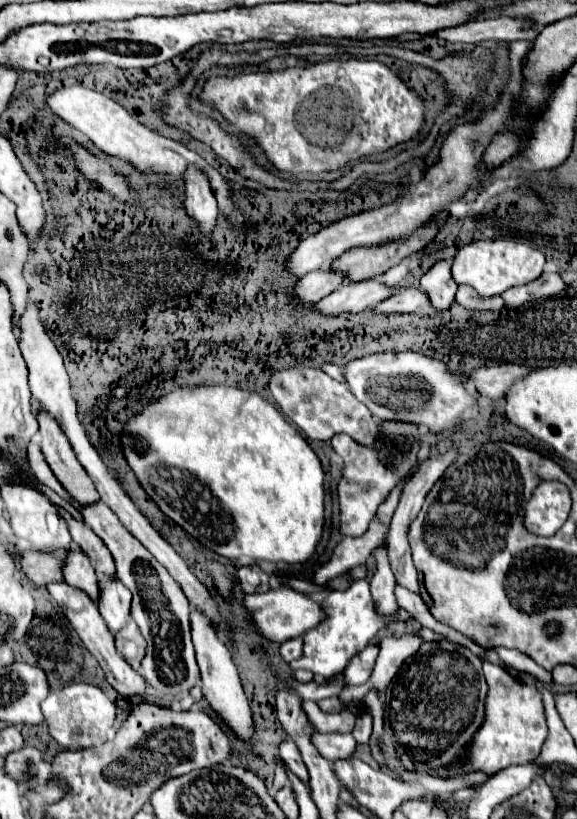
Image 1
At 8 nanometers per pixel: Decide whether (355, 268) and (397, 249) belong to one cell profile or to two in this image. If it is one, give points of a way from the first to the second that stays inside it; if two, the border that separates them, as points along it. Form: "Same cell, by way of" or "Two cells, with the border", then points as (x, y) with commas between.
Same cell, by way of (377, 260)

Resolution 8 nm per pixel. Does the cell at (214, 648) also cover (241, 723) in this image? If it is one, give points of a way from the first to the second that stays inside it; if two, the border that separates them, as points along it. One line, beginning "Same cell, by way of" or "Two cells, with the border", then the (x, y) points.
Same cell, by way of (228, 686)

